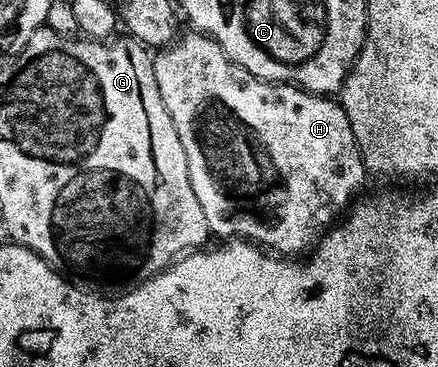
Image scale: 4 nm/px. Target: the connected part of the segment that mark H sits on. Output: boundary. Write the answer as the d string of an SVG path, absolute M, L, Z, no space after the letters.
M190 29L187 35L180 35L173 41L167 42L153 56L156 85L160 89L160 97L164 97L164 109L168 109L172 117L172 125L176 125L180 145L184 145L184 157L188 157L188 177L192 181L192 193L196 193L196 201L200 201L200 209L204 209L204 217L208 221L211 232L215 236L222 235L218 237L237 237L253 241L274 253L298 253L294 251L304 248L310 238L312 241L319 233L325 232L351 206L355 198L354 190L361 185L362 178L367 178L368 175L362 163L362 153L358 150L358 138L352 133L352 125L348 121L345 109L337 98L316 95L292 83L256 78L252 73L248 73L248 69L236 65L228 58L216 40L209 35L203 35L197 29Z

